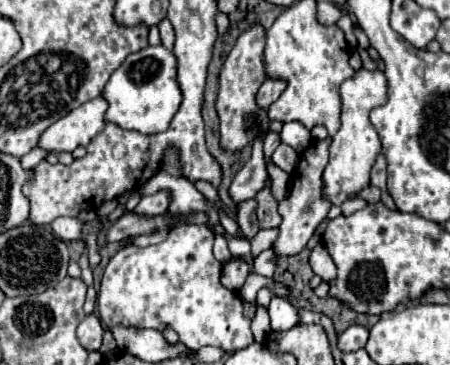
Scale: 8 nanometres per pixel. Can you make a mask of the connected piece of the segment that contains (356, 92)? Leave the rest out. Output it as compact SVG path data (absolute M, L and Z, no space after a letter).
M358 69L350 79L340 85L342 97L342 117L340 129L332 137L330 163L324 169L324 195L334 205L342 205L344 199L356 195L370 185L370 169L376 155L380 153L380 137L376 127L370 123L370 111L388 101L388 79L380 69Z

